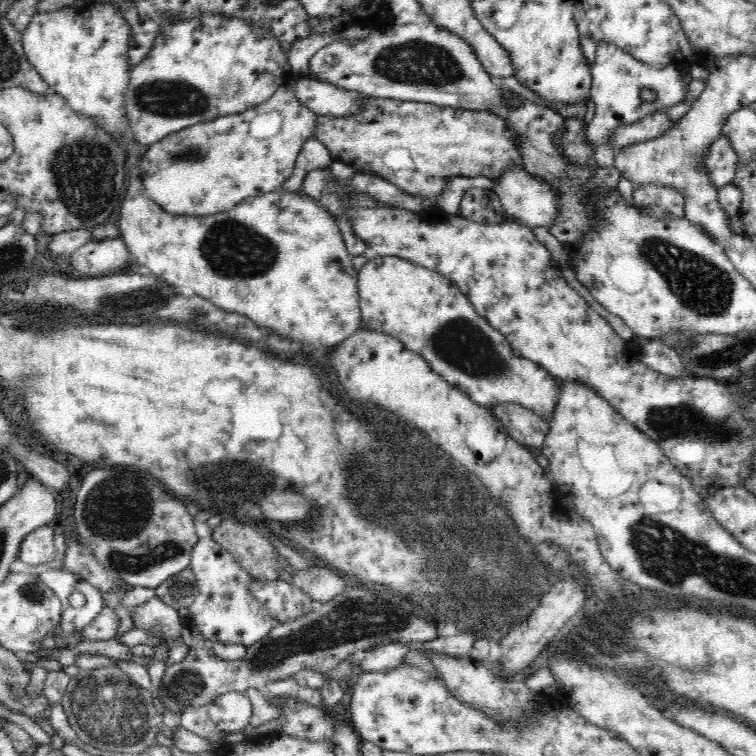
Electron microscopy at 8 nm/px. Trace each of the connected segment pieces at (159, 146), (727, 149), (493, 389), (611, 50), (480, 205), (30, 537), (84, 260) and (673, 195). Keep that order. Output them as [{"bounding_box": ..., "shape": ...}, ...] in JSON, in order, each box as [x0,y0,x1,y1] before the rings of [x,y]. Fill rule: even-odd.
[{"bounding_box":[141,74,318,217],"shape":[[[294,74],[288,76],[279,89],[262,105],[256,105],[255,108],[241,113],[222,114],[211,121],[200,122],[177,133],[168,134],[166,138],[146,146],[142,156],[141,178],[150,201],[172,215],[204,217],[218,214],[220,211],[230,211],[245,199],[280,189],[295,170],[295,162],[302,144],[313,136],[318,116],[295,97],[296,78]],[[268,112],[280,114],[282,118],[280,132],[272,138],[258,140],[249,133],[251,120],[257,114],[268,114]]]},{"bounding_box":[704,134,739,189],"shape":[[[722,134],[716,141],[712,142],[708,152],[704,154],[705,168],[711,176],[711,182],[716,189],[722,189],[731,184],[736,177],[739,156],[730,145],[730,139]]]},{"bounding_box":[357,256,559,422],"shape":[[[376,256],[367,260],[357,276],[361,322],[365,328],[392,335],[428,362],[430,370],[449,385],[467,394],[476,404],[492,408],[496,404],[518,403],[551,422],[559,397],[559,380],[540,365],[514,353],[504,335],[476,313],[454,281],[435,270],[397,256]]]},{"bounding_box":[587,41,690,168],"shape":[[[606,41],[598,42],[595,60],[592,66],[592,82],[590,98],[595,103],[593,119],[587,123],[587,140],[593,144],[598,167],[615,168],[614,158],[616,147],[610,145],[610,136],[620,126],[628,126],[638,122],[640,118],[658,112],[661,108],[675,106],[686,98],[690,81],[684,80],[678,66],[652,66],[649,63],[637,61],[629,52]],[[651,88],[656,91],[655,101],[642,101],[639,94],[642,89]]]},{"bounding_box":[459,188,506,225],"shape":[[[470,188],[460,202],[459,215],[481,225],[496,225],[506,214],[494,190]]]},{"bounding_box":[18,523,58,571],"shape":[[[51,523],[41,526],[27,534],[19,548],[18,558],[24,564],[32,565],[39,571],[40,566],[48,563],[54,556],[54,534],[58,525]]]},{"bounding_box":[65,237,129,278],"shape":[[[117,237],[90,241],[65,260],[68,260],[72,270],[80,272],[82,278],[108,276],[116,268],[127,266],[129,253],[126,243],[122,241],[122,238]]]},{"bounding_box":[633,183,685,220],"shape":[[[643,183],[634,188],[633,205],[647,217],[657,220],[685,218],[685,199],[676,189],[656,183]]]}]

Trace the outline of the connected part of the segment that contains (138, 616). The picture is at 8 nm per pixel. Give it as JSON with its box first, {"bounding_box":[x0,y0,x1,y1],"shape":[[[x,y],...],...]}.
{"bounding_box":[130,596,189,667],"shape":[[[155,596],[152,600],[135,606],[130,611],[134,628],[141,628],[150,634],[155,634],[156,647],[164,644],[168,648],[168,658],[165,663],[168,667],[186,658],[189,649],[181,637],[183,624],[175,608],[164,604]]]}

